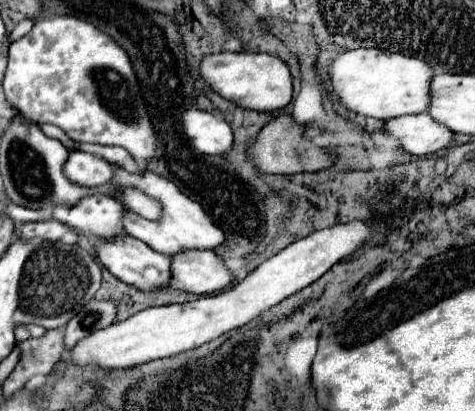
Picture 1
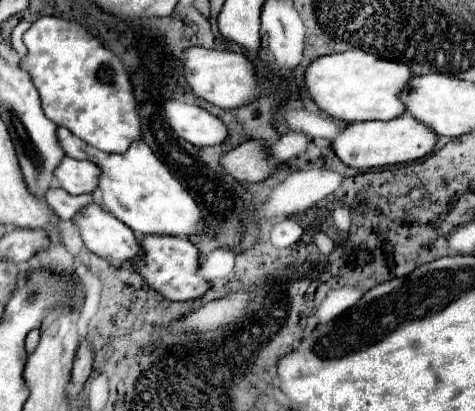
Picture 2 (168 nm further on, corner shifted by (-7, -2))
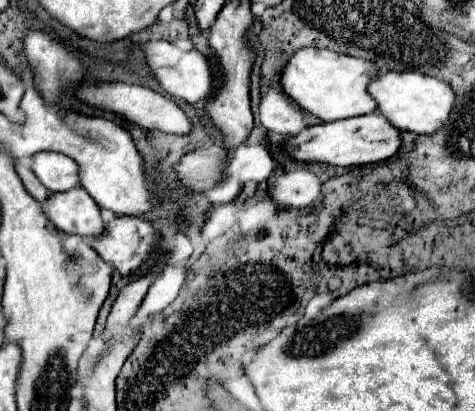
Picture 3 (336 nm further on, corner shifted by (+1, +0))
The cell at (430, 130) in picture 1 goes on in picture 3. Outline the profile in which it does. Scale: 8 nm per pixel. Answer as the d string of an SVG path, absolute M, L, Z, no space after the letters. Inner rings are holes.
M372 112L364 116L354 116L346 120L336 120L328 124L314 124L306 126L298 134L290 136L282 144L282 152L288 154L292 160L300 160L306 164L332 164L332 166L362 166L362 164L376 164L382 160L392 158L400 148L400 132L384 120L384 116Z

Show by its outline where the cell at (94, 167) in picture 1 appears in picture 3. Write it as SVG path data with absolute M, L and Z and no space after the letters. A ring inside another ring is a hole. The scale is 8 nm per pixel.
M38 152L32 156L32 172L50 192L66 192L78 186L78 166L58 152Z

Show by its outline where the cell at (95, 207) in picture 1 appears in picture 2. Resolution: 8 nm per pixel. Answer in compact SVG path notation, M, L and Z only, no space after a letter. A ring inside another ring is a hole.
M62 188L48 192L46 202L50 204L50 208L56 212L56 216L60 216L62 220L72 220L82 208L90 206L96 202L94 194L82 194L82 196L74 196L64 192Z

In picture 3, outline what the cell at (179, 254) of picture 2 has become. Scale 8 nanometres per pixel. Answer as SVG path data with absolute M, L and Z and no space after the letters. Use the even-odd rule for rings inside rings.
M118 216L106 224L104 234L92 240L92 246L94 250L98 250L104 262L114 266L122 276L130 276L138 266L144 264L148 254L154 250L154 242L156 242L156 232L150 222L138 216Z

